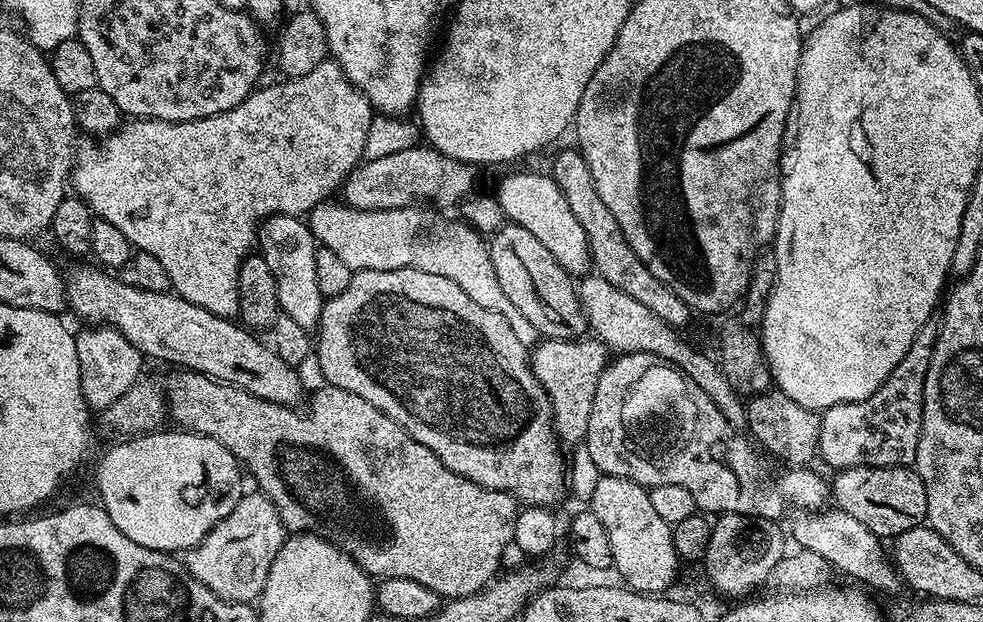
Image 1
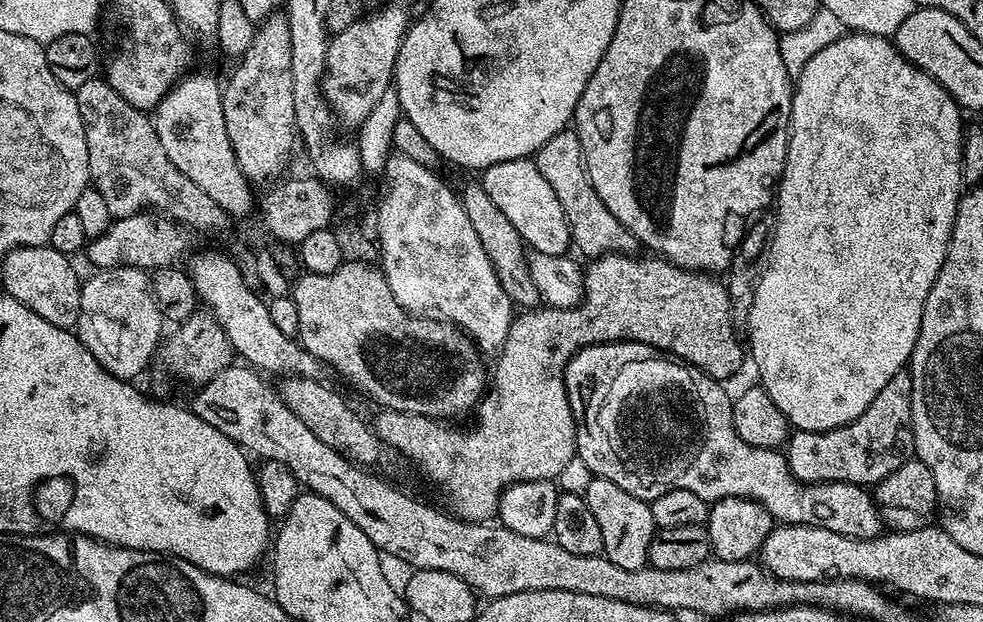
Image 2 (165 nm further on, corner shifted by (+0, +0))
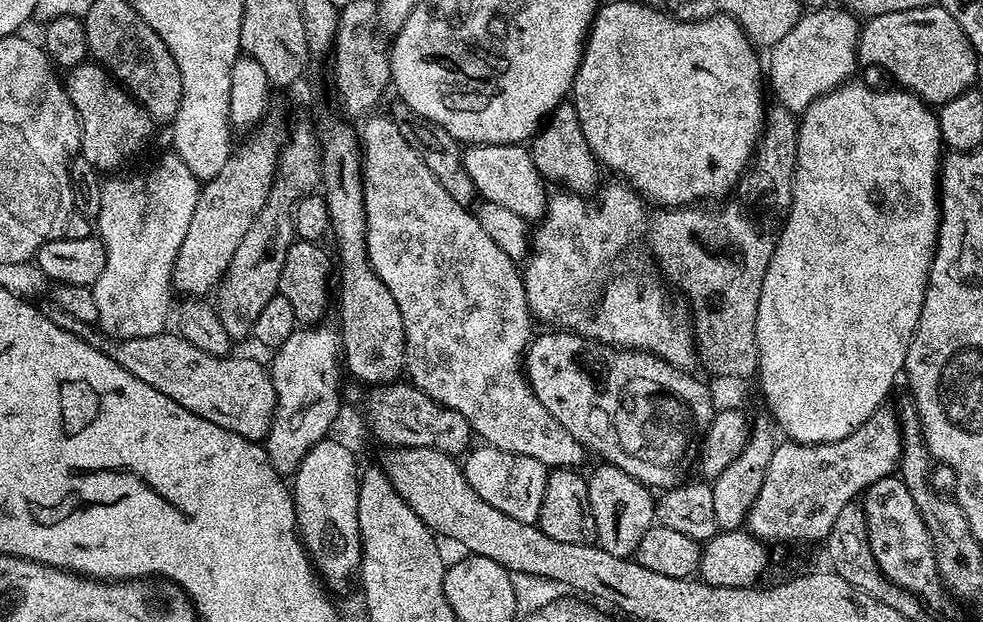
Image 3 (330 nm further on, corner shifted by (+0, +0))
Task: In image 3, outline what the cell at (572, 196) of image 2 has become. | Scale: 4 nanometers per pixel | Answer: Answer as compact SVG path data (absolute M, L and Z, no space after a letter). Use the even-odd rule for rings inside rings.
M572 103L559 104L552 111L540 131L532 137L530 151L538 174L549 185L561 184L565 193L583 198L590 197L596 187L601 187L601 165L586 142L586 134L582 134L582 122L578 122L578 110Z

